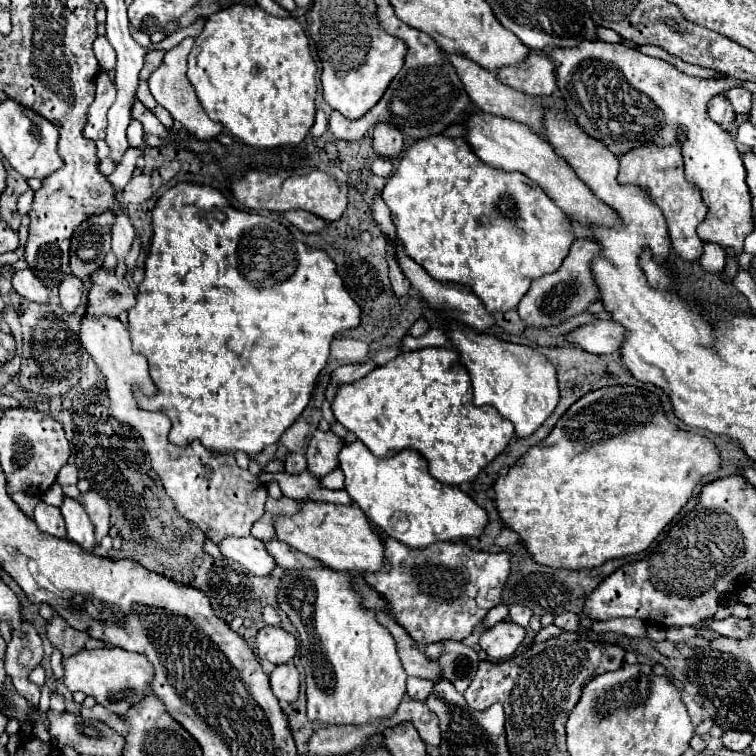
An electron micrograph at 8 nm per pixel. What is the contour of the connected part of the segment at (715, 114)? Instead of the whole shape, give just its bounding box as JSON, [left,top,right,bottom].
[707,94,733,128]

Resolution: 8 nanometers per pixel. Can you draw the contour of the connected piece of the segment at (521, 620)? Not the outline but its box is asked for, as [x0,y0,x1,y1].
[509,604,531,626]

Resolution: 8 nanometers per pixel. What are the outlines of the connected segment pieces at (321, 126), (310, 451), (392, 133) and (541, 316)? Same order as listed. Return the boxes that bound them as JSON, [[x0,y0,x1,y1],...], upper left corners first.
[[311,110,327,138],[307,430,345,478],[373,126,403,158],[517,238,599,326]]

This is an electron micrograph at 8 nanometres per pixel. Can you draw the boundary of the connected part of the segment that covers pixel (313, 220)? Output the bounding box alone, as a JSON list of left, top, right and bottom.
[283,210,325,232]

